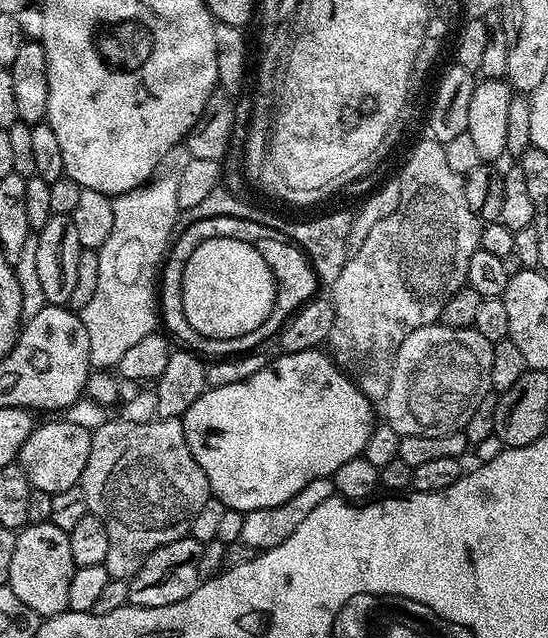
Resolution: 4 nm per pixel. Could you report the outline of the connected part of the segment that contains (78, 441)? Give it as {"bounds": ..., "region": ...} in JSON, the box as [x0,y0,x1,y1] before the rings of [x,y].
{"bounds":[18,419,93,493],"region":[[[65,419],[37,424],[31,435],[22,443],[18,463],[26,471],[33,490],[42,493],[61,493],[79,486],[82,471],[86,471],[86,459],[90,459],[90,443],[93,430],[78,427]]]}

